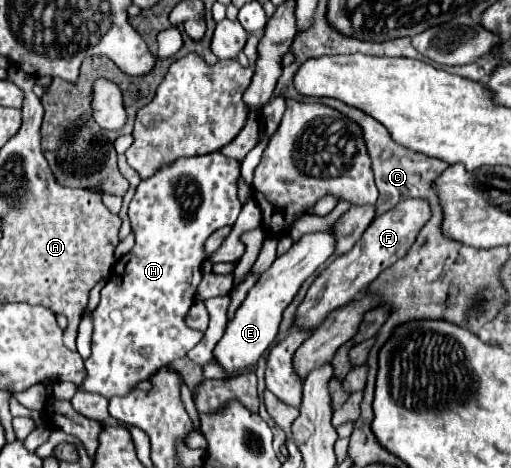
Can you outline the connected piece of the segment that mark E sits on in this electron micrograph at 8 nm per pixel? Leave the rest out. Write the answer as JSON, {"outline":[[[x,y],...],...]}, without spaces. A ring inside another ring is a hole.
{"outline":[[[331,225],[325,231],[303,235],[299,241],[293,243],[293,247],[285,255],[277,257],[273,261],[273,265],[265,273],[261,273],[259,281],[255,283],[255,287],[249,291],[249,295],[237,309],[233,321],[227,323],[225,335],[221,337],[221,341],[217,343],[215,351],[213,351],[217,363],[231,371],[239,371],[249,365],[255,365],[261,359],[263,351],[267,347],[271,347],[271,343],[275,341],[279,323],[281,323],[281,315],[287,309],[287,305],[293,301],[297,291],[301,289],[303,281],[309,275],[313,275],[317,271],[317,267],[323,265],[333,255],[333,251],[335,251],[335,233],[333,233],[333,225]]]}

